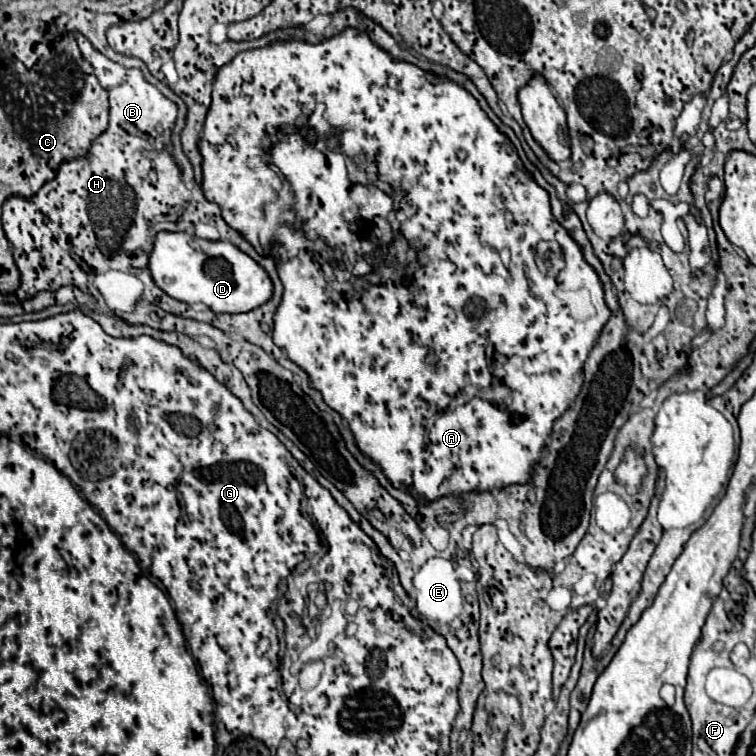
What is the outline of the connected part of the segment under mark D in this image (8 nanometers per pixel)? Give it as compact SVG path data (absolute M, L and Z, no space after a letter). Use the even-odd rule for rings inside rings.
M159 232L149 256L155 284L171 298L185 304L201 302L213 312L241 314L271 300L273 282L267 272L231 242L209 242L185 232Z

